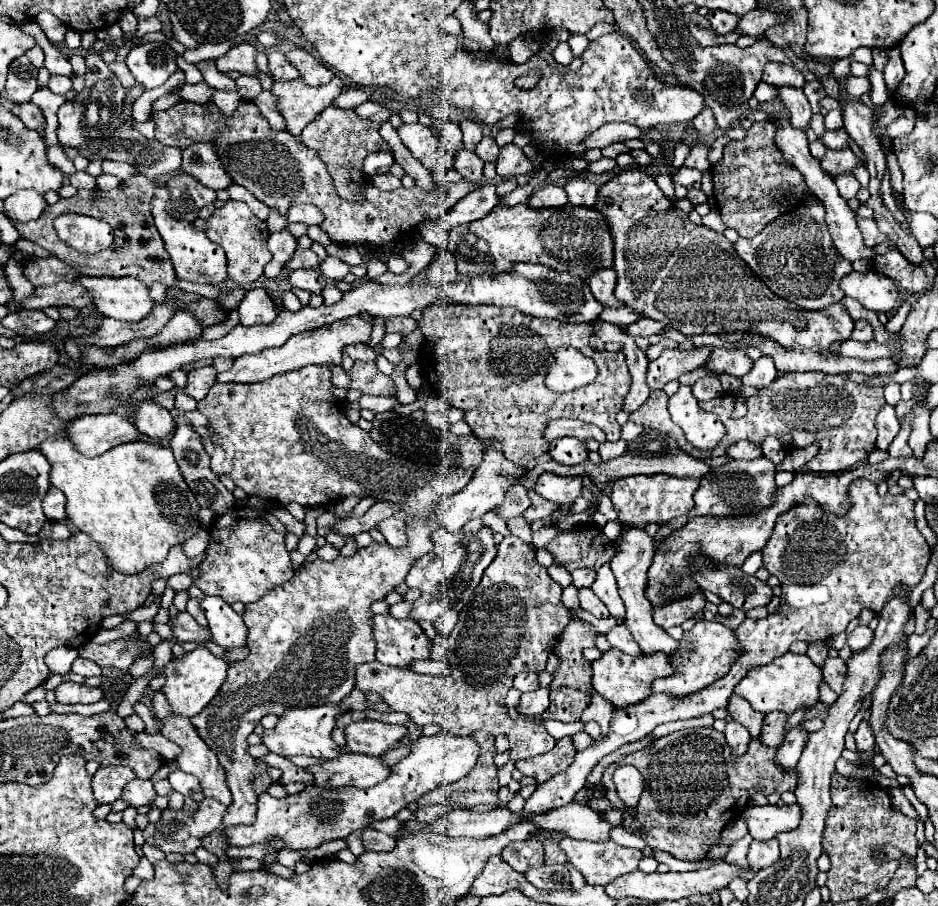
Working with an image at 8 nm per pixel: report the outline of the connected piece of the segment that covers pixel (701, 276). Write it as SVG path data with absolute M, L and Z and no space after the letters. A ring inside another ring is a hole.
M625 170L625 172L621 172L619 176L615 176L613 180L609 180L605 186L601 186L599 188L599 198L597 198L597 204L595 204L595 208L599 210L599 212L603 212L605 214L605 218L607 218L607 222L609 222L609 226L611 226L611 232L613 232L613 240L615 240L615 272L617 272L617 288L615 288L615 296L619 298L619 300L623 300L629 308L633 308L633 310L637 310L641 316L647 316L647 318L653 318L653 320L659 320L659 322L663 322L667 328L675 328L675 330L679 330L679 332L683 332L683 334L687 334L687 336L695 336L695 334L723 334L723 332L757 332L757 334L761 334L761 336L767 336L767 338L773 338L775 342L779 342L781 346L785 346L785 348L789 348L789 350L795 350L795 348L807 348L807 350L815 350L815 352L823 352L823 350L827 350L829 348L829 344L831 342L835 342L835 340L839 340L839 342L843 342L843 340L849 340L849 336L851 336L851 332L853 332L853 320L851 320L851 316L849 316L849 312L847 312L847 308L843 306L843 304L831 304L831 306L827 306L827 308L821 308L821 310L803 310L803 308L797 308L795 304L791 304L791 302L787 302L787 300L783 300L783 298L779 298L779 296L775 296L767 286L765 286L765 282L761 282L761 278L739 258L739 254L735 252L735 248L733 248L733 244L723 236L723 234L717 234L717 232L711 232L709 228L705 228L705 226L697 226L697 224L693 224L689 218L687 218L687 214L685 212L681 212L679 208L675 208L675 204L659 190L659 186L655 184L655 180L651 178L651 176L647 176L645 172L637 172L637 170ZM795 322L805 322L805 326L803 328L797 328L795 326Z

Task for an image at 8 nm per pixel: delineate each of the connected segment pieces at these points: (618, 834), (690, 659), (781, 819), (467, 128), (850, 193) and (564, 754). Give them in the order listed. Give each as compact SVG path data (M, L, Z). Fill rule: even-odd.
M615 826L615 830L609 832L609 838L619 844L619 846L627 846L627 848L635 848L635 850L641 850L647 846L647 842L635 834L629 834L623 826Z
M697 620L697 624L683 634L677 650L677 660L671 660L675 666L675 674L669 678L661 678L653 682L655 692L671 692L675 696L687 696L693 694L701 688L707 688L715 680L723 678L731 664L739 658L741 646L735 640L735 632L731 628L725 628L717 622L707 622L707 620Z
M797 804L785 806L749 806L743 810L743 820L749 828L753 840L771 840L779 832L789 832L797 828L797 820L801 818L801 808Z
M463 120L459 122L461 132L463 132L463 146L467 150L475 150L475 146L481 142L483 134L481 134L481 126L473 124L473 120Z
M851 174L838 175L835 177L835 183L839 193L846 200L854 198L861 187L860 183Z
M561 738L557 740L555 748L549 750L547 754L535 756L533 760L521 760L515 762L515 766L525 774L525 776L535 776L537 782L545 782L551 776L565 772L565 768L569 768L569 764L575 758L575 748L573 748L573 740L571 738Z

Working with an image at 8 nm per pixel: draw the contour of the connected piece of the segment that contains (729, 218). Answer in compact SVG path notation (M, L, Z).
M755 122L743 140L729 142L721 162L711 170L721 220L727 228L737 230L741 238L753 238L779 216L793 212L809 194L801 172L797 172L773 144L773 124L769 122Z

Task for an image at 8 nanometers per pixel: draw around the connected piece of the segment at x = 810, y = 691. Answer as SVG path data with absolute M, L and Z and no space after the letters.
M783 654L775 662L767 666L753 668L747 678L743 678L735 686L735 694L745 698L757 712L773 712L775 708L783 708L781 712L793 714L799 708L813 708L819 702L819 684L821 670L815 666L805 654Z

